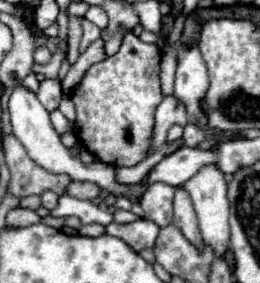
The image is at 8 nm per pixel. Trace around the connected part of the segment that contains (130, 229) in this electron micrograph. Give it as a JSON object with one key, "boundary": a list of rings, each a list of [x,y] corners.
{"boundary":[[[137,219],[137,221],[127,223],[127,225],[111,223],[111,225],[107,225],[107,233],[113,237],[119,237],[133,251],[139,253],[139,251],[151,249],[155,245],[155,239],[159,235],[159,225],[149,221],[149,219]]]}

